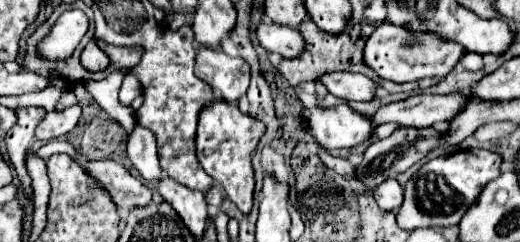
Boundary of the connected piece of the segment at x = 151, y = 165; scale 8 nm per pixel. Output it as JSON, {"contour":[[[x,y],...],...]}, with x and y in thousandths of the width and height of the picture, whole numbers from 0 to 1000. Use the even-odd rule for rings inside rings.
{"contour":[[[262,517],[258,550],[246,566],[246,649],[281,748],[304,756],[315,740],[315,707],[300,632],[300,566],[292,541]]]}

